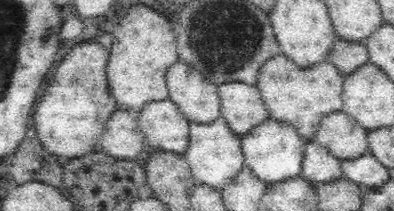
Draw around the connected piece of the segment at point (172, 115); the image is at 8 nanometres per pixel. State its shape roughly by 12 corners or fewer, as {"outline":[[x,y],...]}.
{"outline":[[168,97],[135,113],[145,142],[182,153],[189,120]]}

